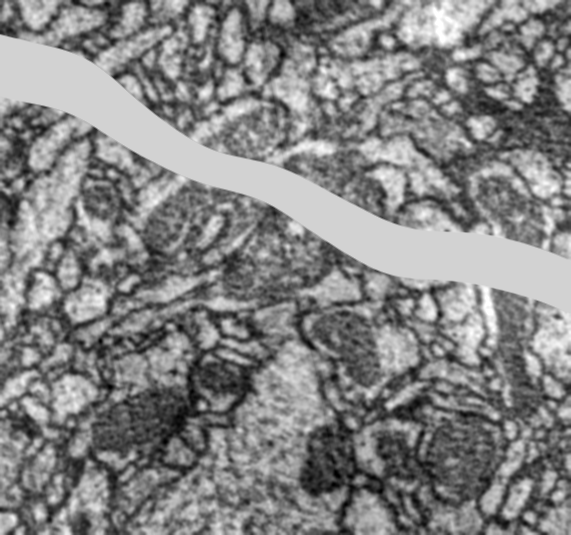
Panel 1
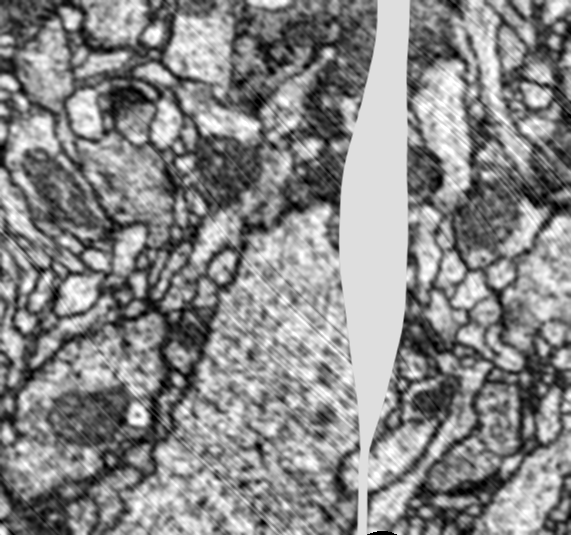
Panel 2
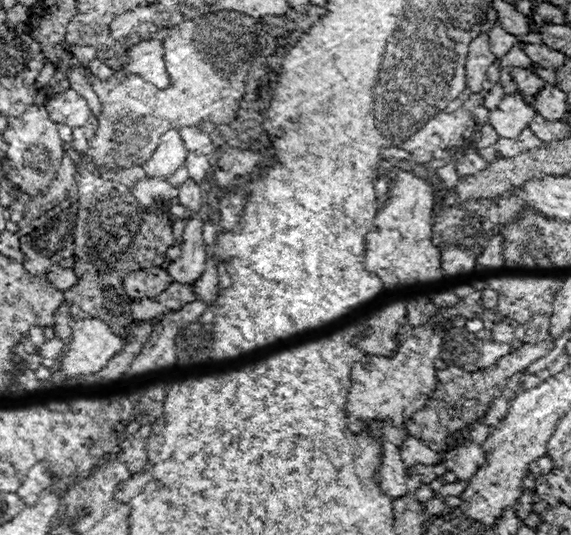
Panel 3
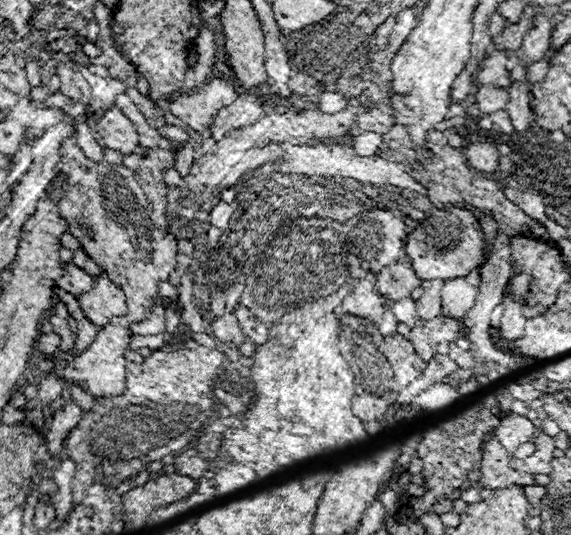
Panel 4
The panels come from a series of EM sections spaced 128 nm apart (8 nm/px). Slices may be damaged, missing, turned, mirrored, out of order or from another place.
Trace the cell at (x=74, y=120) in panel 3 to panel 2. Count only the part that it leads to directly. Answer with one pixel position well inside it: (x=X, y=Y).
(x=84, y=111)

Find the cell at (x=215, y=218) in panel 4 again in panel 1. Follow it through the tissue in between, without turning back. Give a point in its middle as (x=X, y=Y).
(x=215, y=222)

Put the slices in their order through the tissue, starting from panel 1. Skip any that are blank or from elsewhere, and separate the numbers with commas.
1, 4, 2, 3

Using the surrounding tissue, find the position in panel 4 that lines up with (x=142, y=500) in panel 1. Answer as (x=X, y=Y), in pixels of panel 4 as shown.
(x=162, y=505)

